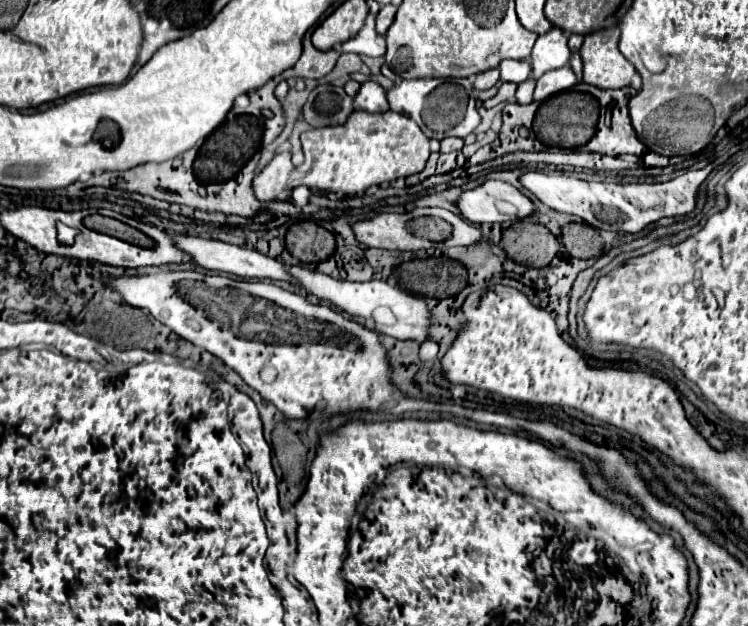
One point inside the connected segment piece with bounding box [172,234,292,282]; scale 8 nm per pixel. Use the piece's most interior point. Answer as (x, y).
(212, 254)

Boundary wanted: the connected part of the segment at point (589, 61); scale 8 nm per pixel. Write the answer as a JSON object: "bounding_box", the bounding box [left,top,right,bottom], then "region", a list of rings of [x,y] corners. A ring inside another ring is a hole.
{"bounding_box":[580,28,636,88],"region":[[[602,28],[584,38],[580,48],[584,60],[584,82],[598,88],[624,88],[636,68],[618,50],[620,28]]]}

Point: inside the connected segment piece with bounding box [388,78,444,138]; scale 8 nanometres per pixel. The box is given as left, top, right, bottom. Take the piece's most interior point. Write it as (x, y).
(408, 98)

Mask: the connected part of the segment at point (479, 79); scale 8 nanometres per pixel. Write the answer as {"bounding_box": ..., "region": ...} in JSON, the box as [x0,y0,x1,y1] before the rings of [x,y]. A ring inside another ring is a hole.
{"bounding_box":[474,68,500,90],"region":[[[494,68],[494,70],[486,70],[486,72],[480,72],[480,74],[476,76],[476,80],[474,80],[476,90],[492,88],[492,86],[498,84],[498,82],[500,82],[500,72],[498,72],[498,68]]]}

